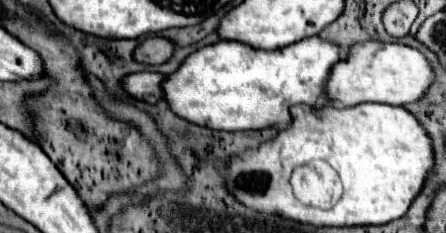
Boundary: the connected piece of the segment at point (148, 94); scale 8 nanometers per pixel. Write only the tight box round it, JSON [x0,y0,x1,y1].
[121,72,165,104]

